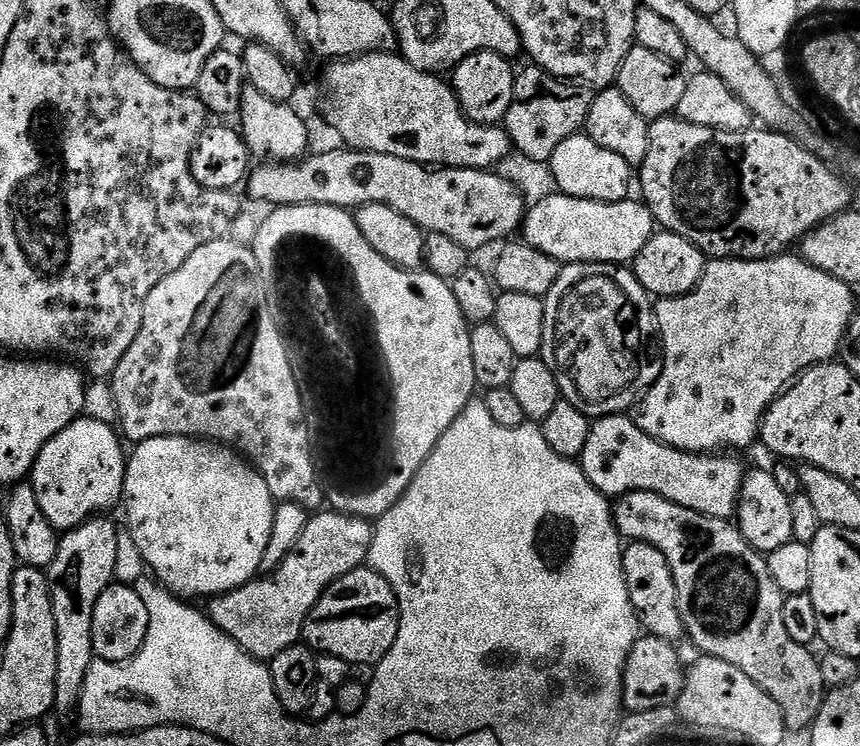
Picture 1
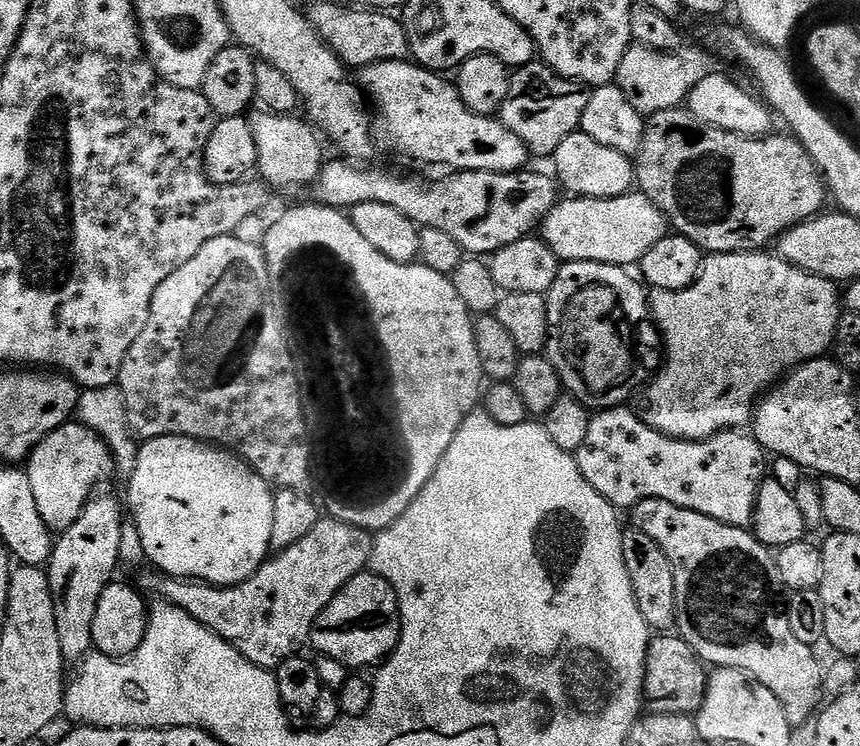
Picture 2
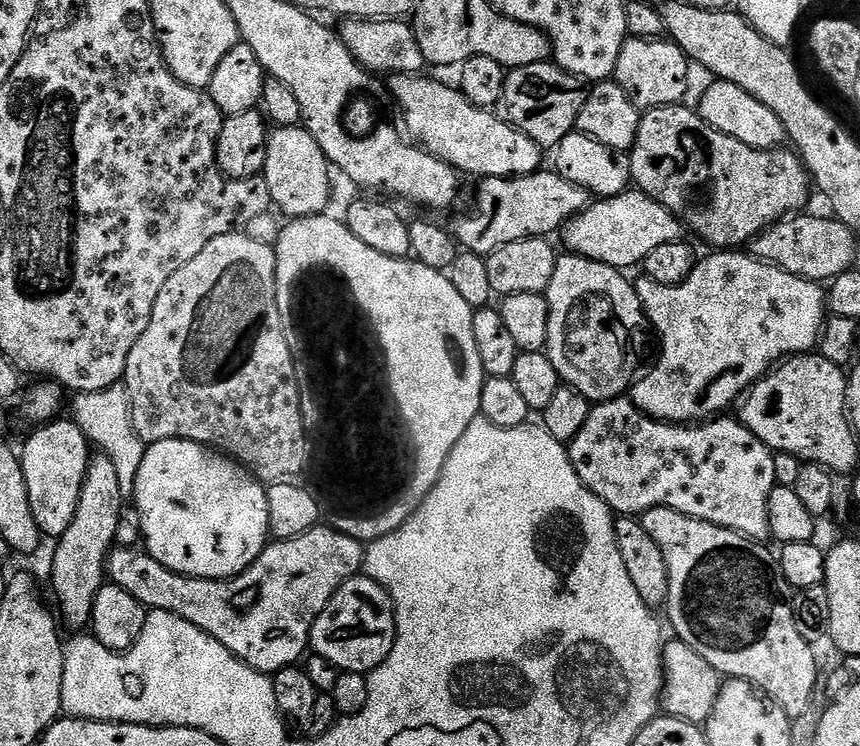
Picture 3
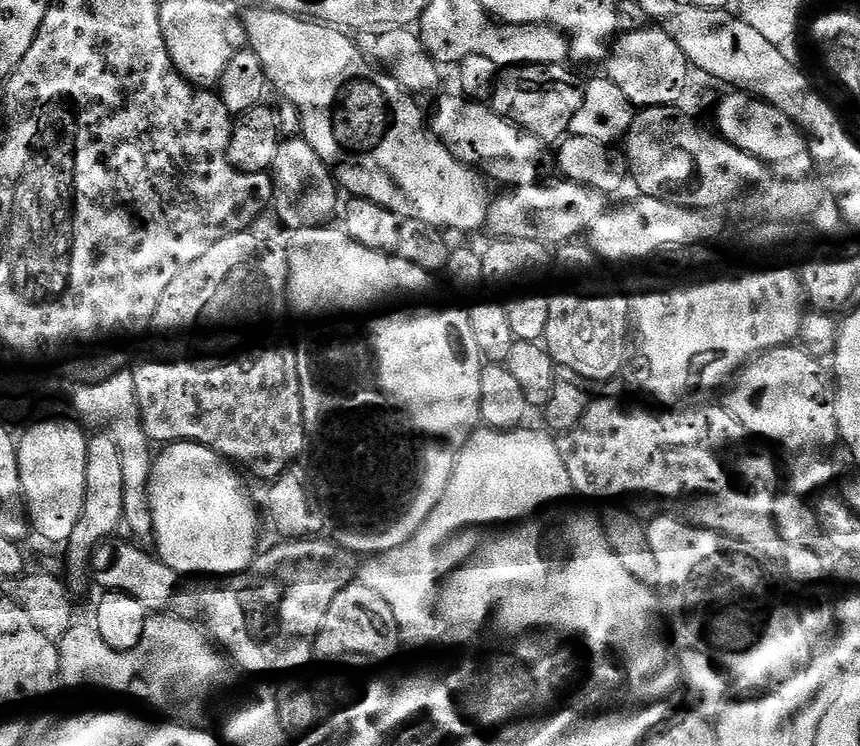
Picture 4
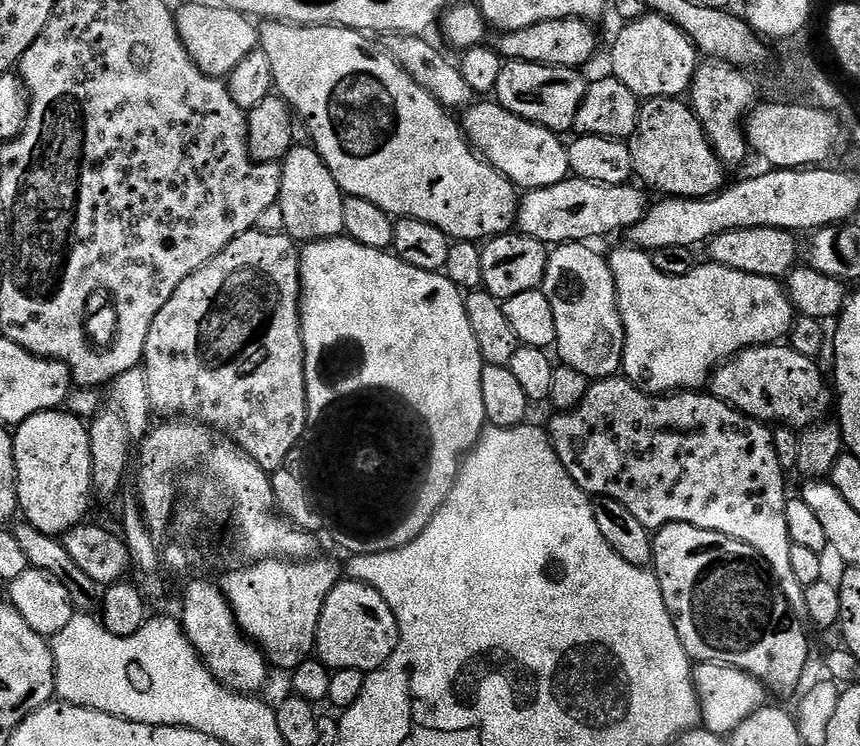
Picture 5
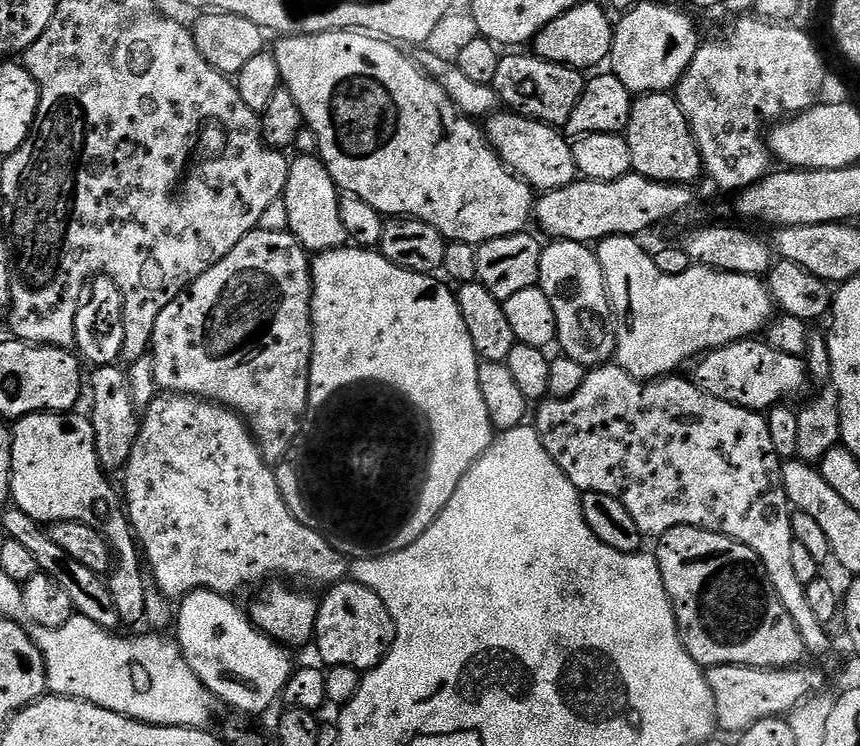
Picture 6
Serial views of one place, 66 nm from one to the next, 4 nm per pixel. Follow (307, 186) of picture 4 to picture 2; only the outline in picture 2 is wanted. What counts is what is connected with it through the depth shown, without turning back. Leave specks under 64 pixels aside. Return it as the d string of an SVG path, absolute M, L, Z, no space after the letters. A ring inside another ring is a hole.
M267 110L259 111L253 111L250 116L254 142L258 142L256 167L259 179L276 190L304 188L307 184L308 187L315 185L316 177L320 175L320 169L326 163L326 155L324 156L323 150L320 149L321 137L317 129L307 119L299 120L296 114L284 115Z

